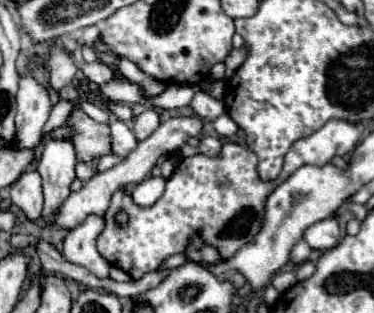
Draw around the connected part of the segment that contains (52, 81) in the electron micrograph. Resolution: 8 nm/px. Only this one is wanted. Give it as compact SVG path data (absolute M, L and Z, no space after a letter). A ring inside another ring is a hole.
M51 47L51 57L49 57L47 69L49 69L49 87L53 91L59 91L65 85L69 85L77 73L73 59L61 47Z

